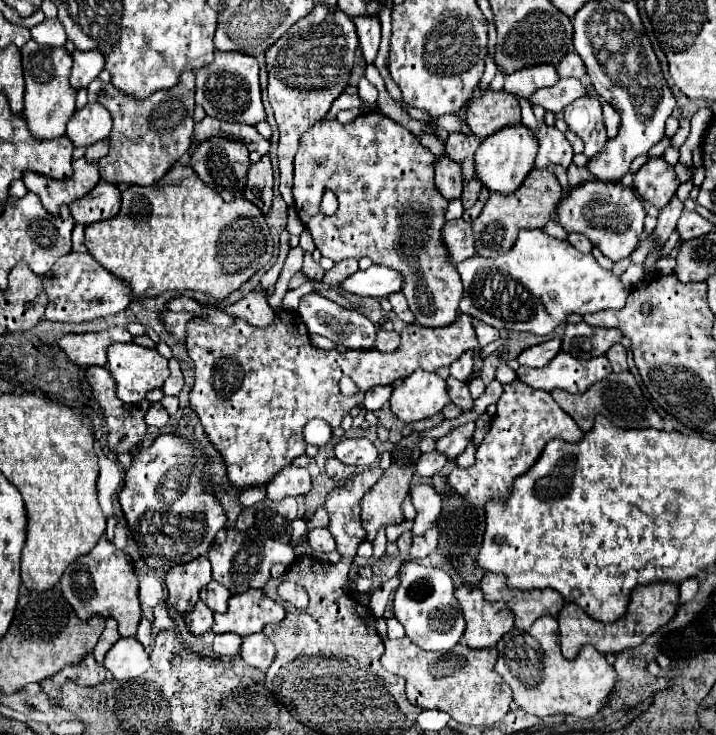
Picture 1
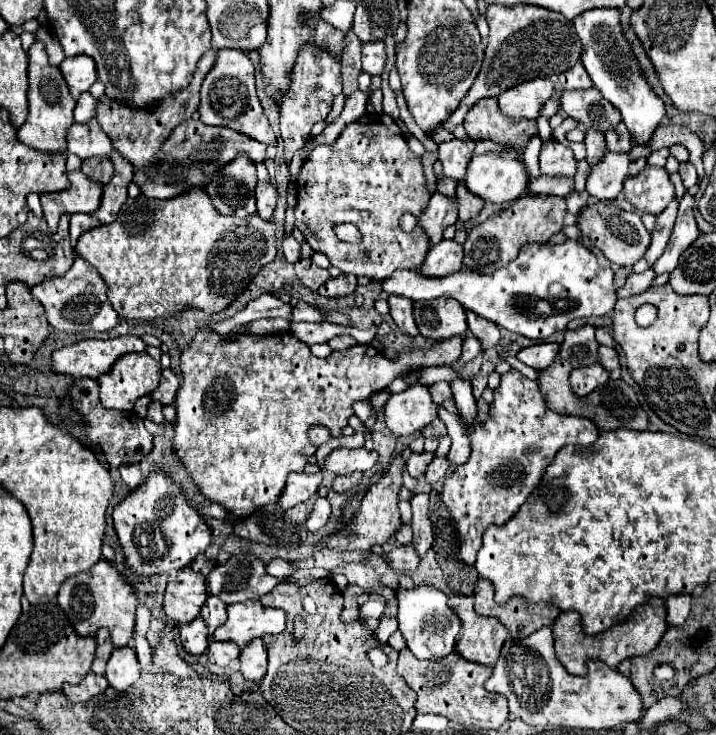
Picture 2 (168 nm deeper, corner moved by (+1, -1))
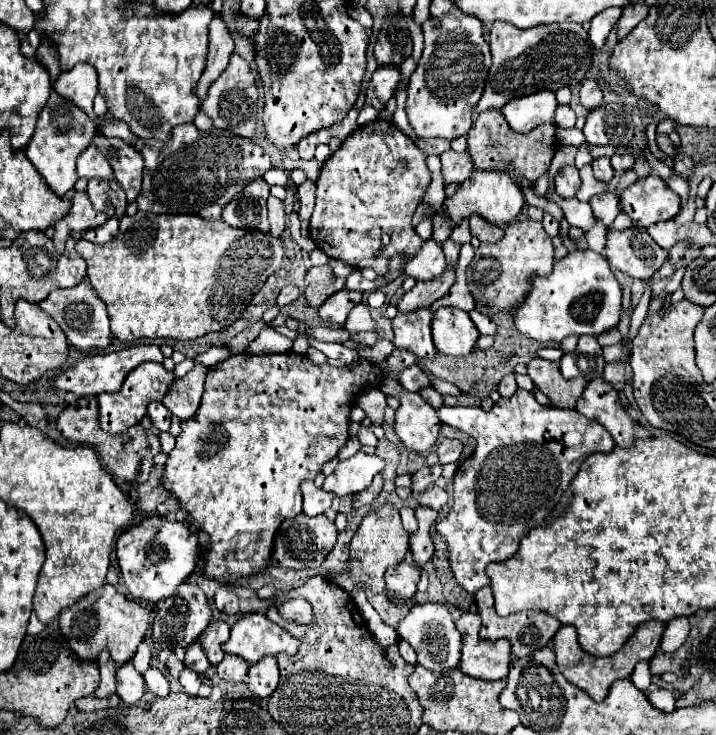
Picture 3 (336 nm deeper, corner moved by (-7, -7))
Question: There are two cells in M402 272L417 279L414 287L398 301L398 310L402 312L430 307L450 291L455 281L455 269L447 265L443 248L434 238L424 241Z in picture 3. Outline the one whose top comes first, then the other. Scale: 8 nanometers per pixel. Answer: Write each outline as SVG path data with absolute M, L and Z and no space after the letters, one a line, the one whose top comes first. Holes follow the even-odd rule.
M434 238L424 241L422 248L415 253L414 259L405 263L403 271L406 276L418 280L437 279L446 269L447 261L443 248Z
M447 265L442 275L432 280L416 280L414 287L405 292L398 301L399 311L410 312L416 308L430 307L436 300L442 298L450 291L455 281L455 269Z

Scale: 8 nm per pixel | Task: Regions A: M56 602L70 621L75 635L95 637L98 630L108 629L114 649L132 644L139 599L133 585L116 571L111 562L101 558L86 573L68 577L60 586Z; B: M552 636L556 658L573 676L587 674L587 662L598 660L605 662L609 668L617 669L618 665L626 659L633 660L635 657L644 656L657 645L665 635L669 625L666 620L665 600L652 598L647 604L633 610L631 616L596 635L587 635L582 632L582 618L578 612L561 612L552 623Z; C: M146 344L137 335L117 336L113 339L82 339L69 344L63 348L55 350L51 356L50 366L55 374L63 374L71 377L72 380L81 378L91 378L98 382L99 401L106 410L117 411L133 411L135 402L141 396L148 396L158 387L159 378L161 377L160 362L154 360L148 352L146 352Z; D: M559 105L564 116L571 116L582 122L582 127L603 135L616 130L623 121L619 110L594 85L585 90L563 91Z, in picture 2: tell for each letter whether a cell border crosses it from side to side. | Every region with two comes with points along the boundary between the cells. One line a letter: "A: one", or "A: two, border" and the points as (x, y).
A: one
B: one
C: two, border (145, 351), (126, 353), (97, 380)
D: one

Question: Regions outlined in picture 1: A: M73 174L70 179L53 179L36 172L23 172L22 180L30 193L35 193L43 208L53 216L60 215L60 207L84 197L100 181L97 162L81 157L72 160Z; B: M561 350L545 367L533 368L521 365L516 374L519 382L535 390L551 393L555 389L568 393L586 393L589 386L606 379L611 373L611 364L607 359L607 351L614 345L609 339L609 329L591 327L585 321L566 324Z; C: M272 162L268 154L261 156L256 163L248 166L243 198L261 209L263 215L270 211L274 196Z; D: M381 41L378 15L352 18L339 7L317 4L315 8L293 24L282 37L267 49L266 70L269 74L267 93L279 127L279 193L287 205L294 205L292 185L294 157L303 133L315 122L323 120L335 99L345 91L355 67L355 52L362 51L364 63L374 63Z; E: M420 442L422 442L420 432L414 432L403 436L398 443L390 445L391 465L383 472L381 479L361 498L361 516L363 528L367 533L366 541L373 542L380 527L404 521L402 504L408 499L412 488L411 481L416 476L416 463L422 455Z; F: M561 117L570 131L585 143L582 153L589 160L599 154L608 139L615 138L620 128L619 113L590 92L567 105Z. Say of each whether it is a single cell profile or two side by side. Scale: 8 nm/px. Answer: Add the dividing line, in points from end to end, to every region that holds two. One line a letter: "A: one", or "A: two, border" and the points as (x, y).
A: one
B: two, border (561, 350), (583, 359), (600, 354), (605, 355)
C: one
D: two, border (354, 18), (353, 22), (359, 47)
E: one
F: two, border (602, 101), (601, 114), (608, 138)

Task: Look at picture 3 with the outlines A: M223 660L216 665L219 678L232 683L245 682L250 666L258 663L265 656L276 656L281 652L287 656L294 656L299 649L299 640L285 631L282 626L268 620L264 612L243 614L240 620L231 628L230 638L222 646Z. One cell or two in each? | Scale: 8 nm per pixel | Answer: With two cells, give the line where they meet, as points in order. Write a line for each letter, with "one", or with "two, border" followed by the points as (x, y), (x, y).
A: two, border (225, 654), (235, 654), (251, 664)

